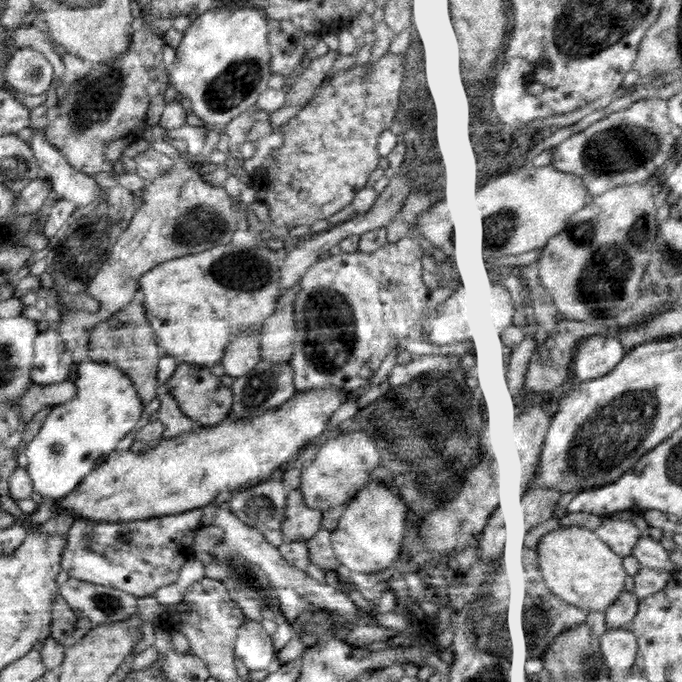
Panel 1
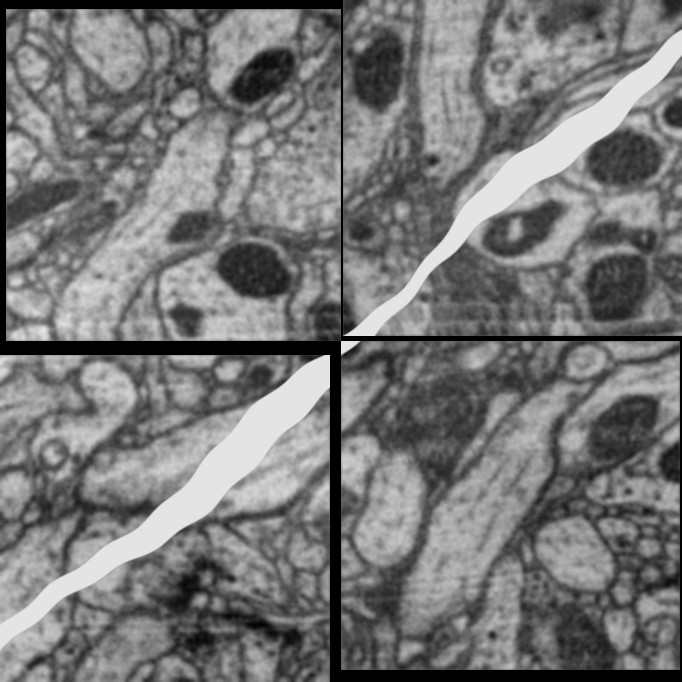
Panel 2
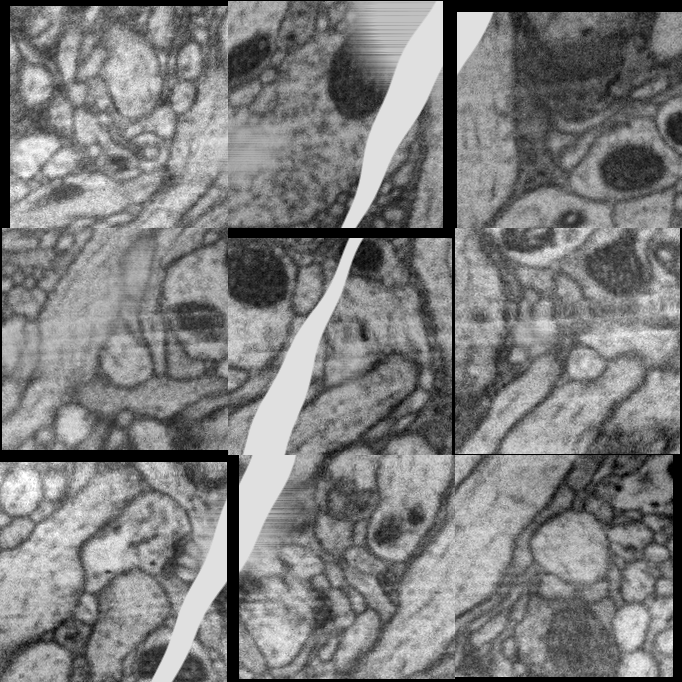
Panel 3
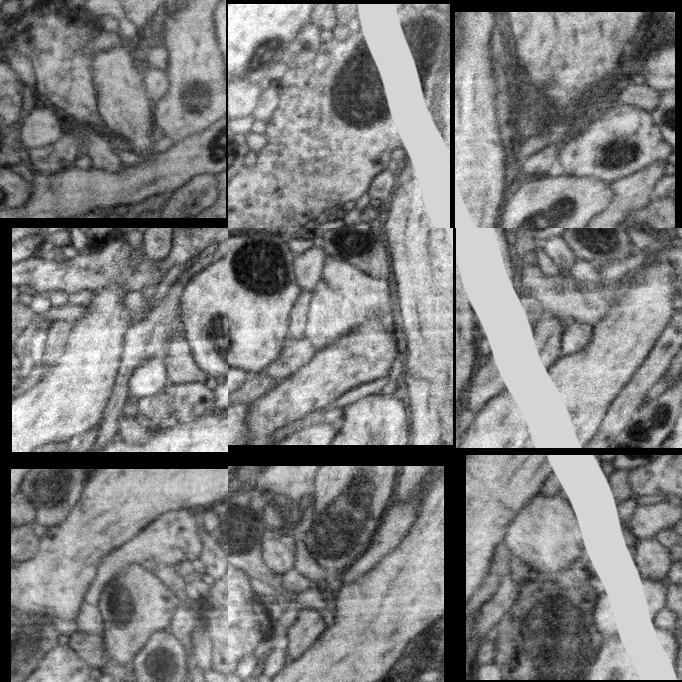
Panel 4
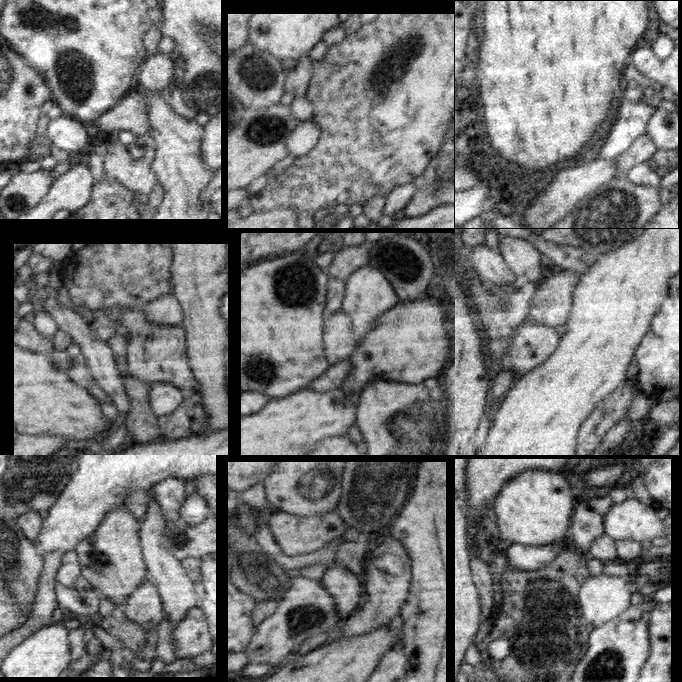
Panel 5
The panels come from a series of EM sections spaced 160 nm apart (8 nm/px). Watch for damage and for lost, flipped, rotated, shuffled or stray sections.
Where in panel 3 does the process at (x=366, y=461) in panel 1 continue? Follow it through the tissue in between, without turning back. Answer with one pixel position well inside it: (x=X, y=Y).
(x=347, y=487)

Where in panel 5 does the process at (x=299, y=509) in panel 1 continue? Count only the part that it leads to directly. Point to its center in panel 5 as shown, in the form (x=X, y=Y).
(x=296, y=535)

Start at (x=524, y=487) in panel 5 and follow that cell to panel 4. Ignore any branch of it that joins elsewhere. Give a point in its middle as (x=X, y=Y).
(x=548, y=535)

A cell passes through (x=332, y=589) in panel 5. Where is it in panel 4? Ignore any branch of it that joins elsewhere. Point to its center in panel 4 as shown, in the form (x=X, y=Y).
(x=311, y=624)

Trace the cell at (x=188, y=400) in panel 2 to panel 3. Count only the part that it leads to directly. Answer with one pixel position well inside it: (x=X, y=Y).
(x=180, y=366)

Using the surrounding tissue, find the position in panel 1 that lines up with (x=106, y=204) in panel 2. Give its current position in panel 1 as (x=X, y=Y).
(x=105, y=213)

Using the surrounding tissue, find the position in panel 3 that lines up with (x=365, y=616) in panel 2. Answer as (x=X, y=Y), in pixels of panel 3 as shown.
(x=379, y=616)

